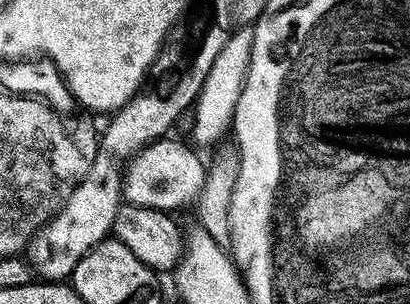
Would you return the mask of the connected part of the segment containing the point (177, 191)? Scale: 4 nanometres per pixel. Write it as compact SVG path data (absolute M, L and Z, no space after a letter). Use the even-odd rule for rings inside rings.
M166 136L152 142L128 159L127 169L123 174L123 194L132 205L177 212L180 206L189 206L192 202L193 206L200 199L205 185L206 163L201 163L200 156L193 154L192 145L184 146L171 139L172 137Z

